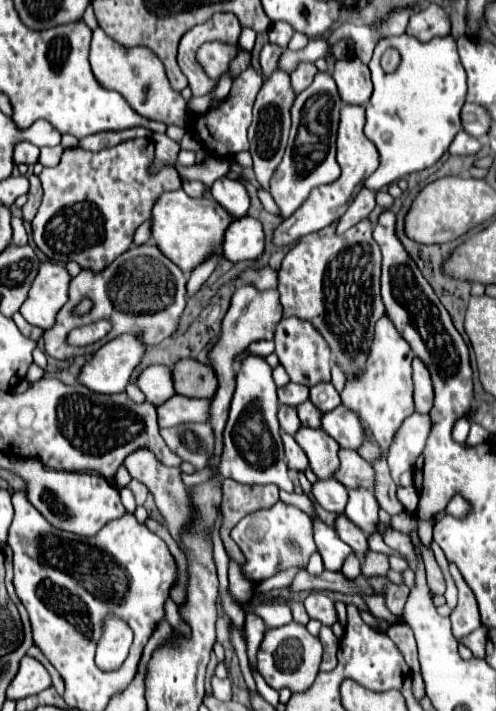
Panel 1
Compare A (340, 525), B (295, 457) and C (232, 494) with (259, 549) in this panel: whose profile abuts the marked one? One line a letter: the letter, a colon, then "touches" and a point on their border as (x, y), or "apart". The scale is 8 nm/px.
A: apart
B: apart
C: touches (237, 523)

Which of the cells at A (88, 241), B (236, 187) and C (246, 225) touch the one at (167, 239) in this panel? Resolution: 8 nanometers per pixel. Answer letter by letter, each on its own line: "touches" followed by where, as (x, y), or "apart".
A: touches (157, 198)
B: touches (222, 208)
C: touches (225, 231)

